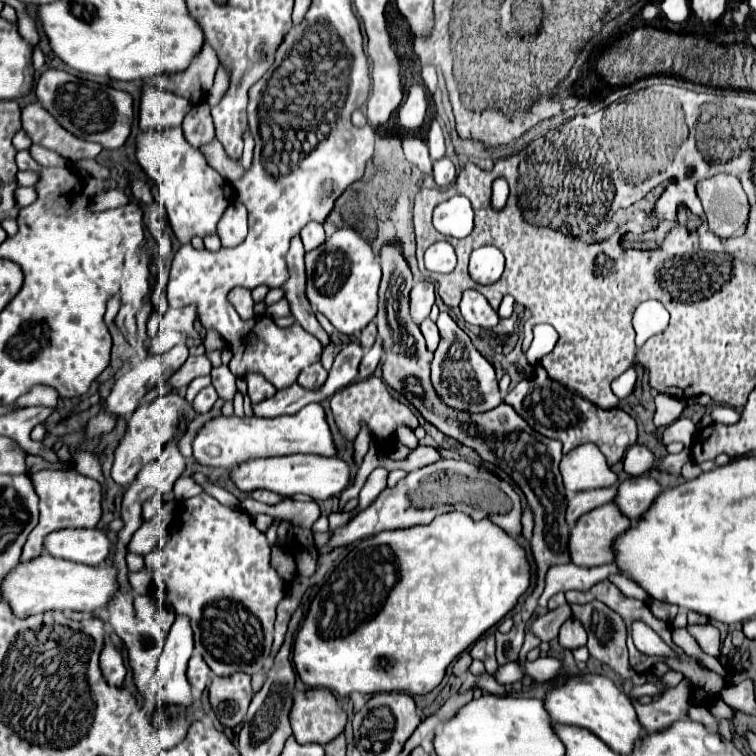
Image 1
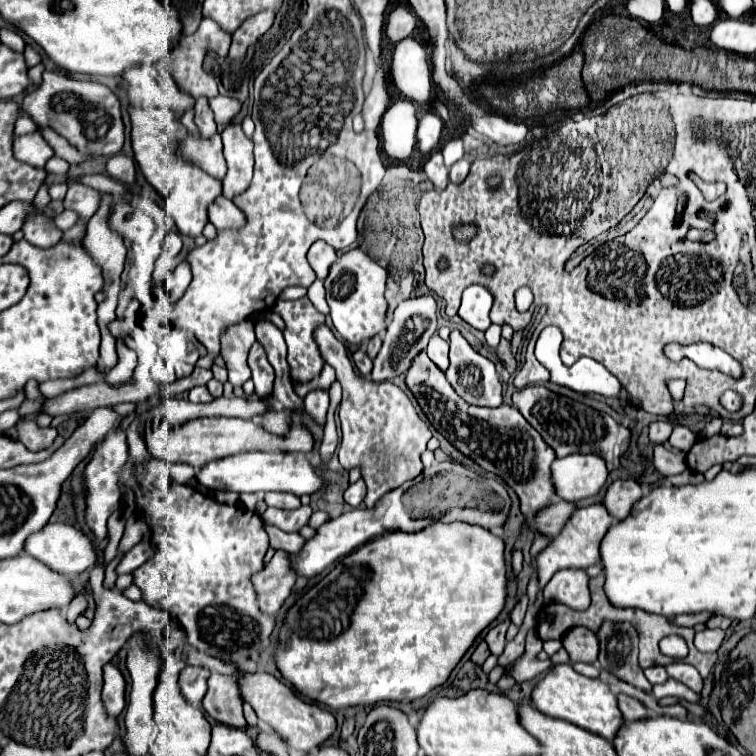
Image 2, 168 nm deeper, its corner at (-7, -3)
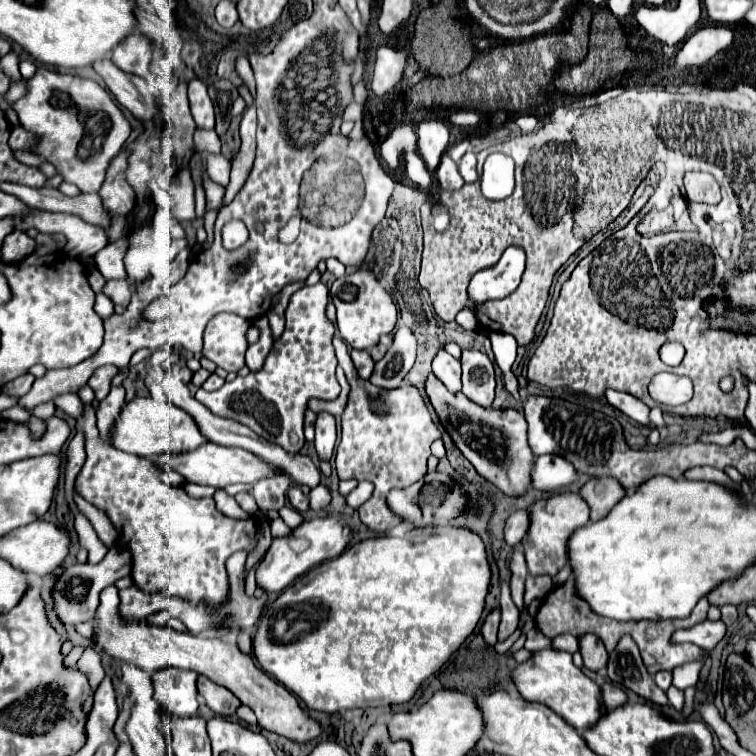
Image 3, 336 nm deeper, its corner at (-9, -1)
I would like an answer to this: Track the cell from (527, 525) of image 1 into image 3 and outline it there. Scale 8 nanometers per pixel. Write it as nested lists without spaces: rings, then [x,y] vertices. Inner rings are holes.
[[[503,582],[501,585],[501,625],[499,625],[499,641],[505,641],[519,623],[519,609],[515,607],[511,598],[511,591],[508,582]]]

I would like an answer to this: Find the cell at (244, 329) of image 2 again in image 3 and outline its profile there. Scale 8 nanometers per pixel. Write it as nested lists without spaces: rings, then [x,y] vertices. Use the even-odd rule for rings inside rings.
[[[217,313],[203,333],[203,357],[225,371],[239,371],[245,365],[247,329],[247,319],[235,313]]]

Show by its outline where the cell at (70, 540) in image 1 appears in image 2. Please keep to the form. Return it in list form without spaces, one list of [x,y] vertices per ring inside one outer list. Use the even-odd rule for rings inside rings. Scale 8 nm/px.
[[[47,523],[39,533],[33,533],[27,539],[25,551],[31,557],[43,561],[47,567],[57,569],[57,573],[63,573],[69,577],[89,571],[97,563],[97,553],[91,539],[81,529],[75,529],[73,525],[65,525],[65,523]]]

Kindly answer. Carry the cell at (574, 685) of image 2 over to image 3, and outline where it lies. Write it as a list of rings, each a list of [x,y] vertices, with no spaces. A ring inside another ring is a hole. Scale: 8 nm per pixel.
[[[557,649],[535,651],[525,663],[519,663],[513,669],[511,679],[523,699],[547,705],[579,733],[583,729],[589,729],[589,725],[593,725],[599,719],[599,715],[603,715],[605,711],[605,707],[601,707],[601,691],[597,691],[599,685],[591,681],[587,675],[583,675],[579,667],[573,665],[571,653],[567,651],[557,651]]]

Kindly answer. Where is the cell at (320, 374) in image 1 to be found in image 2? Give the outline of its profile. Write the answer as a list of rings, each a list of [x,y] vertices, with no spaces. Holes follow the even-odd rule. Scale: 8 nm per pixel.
[[[315,389],[315,391],[307,393],[307,397],[303,399],[303,405],[305,405],[305,411],[307,411],[315,421],[319,421],[319,423],[323,425],[323,423],[325,423],[327,409],[329,409],[329,393],[323,391],[323,389]]]

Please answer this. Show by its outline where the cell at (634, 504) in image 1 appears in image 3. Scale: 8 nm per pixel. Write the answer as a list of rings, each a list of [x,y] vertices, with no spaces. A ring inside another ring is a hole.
[[[601,477],[601,479],[589,479],[581,489],[579,495],[585,499],[591,511],[591,523],[603,519],[607,511],[625,495],[625,489],[617,483],[613,477]]]

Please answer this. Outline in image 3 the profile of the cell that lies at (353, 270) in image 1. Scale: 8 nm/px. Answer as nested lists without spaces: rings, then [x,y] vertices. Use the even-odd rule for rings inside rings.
[[[359,269],[345,279],[337,279],[331,287],[331,299],[337,307],[337,327],[345,343],[353,349],[371,349],[379,343],[381,335],[389,335],[395,329],[397,307],[371,271]]]

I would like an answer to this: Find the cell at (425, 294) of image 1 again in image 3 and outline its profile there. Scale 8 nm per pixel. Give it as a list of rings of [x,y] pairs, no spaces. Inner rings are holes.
[[[399,327],[387,355],[377,363],[377,387],[395,389],[415,363],[417,341],[407,327]]]

